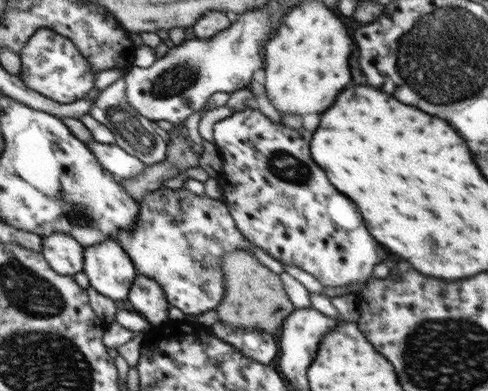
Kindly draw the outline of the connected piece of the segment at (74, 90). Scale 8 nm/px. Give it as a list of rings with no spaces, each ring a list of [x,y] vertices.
[[[37,29],[26,41],[19,56],[22,62],[19,76],[22,81],[26,87],[41,93],[44,97],[67,104],[86,97],[96,89],[94,79],[97,71],[91,68],[90,62],[70,39],[51,29]]]

